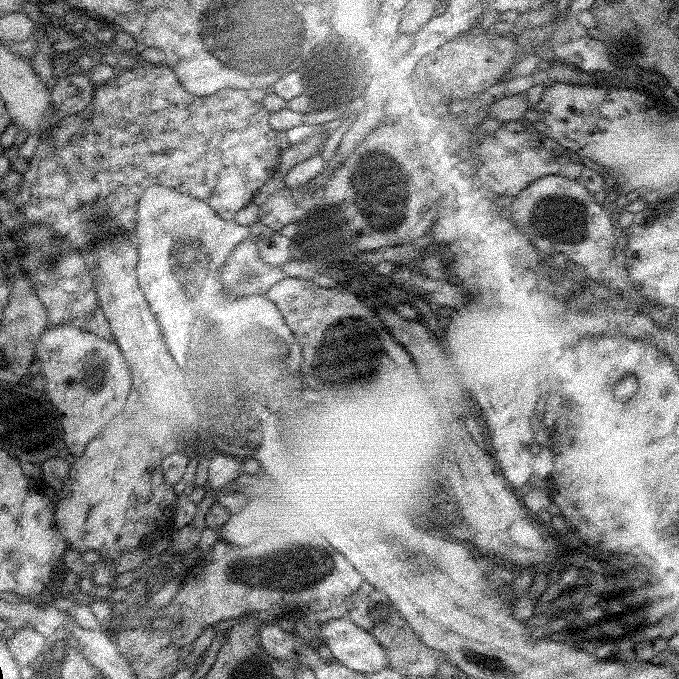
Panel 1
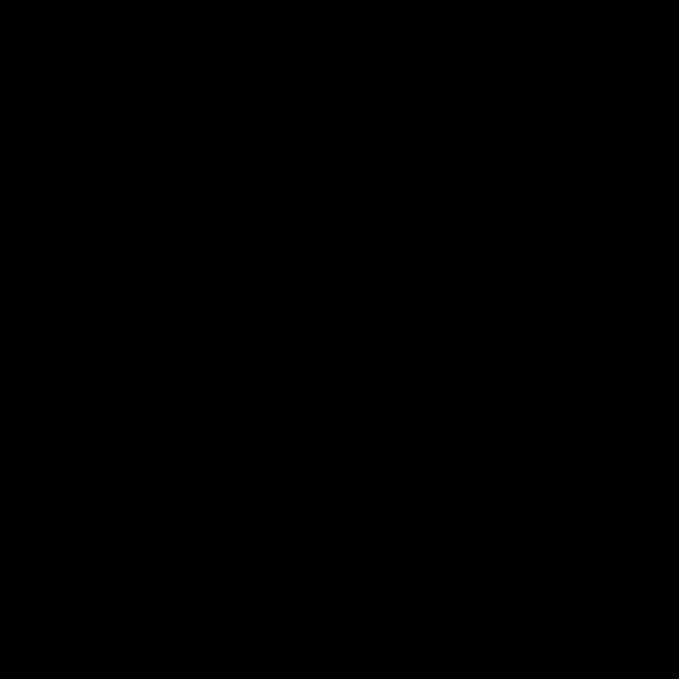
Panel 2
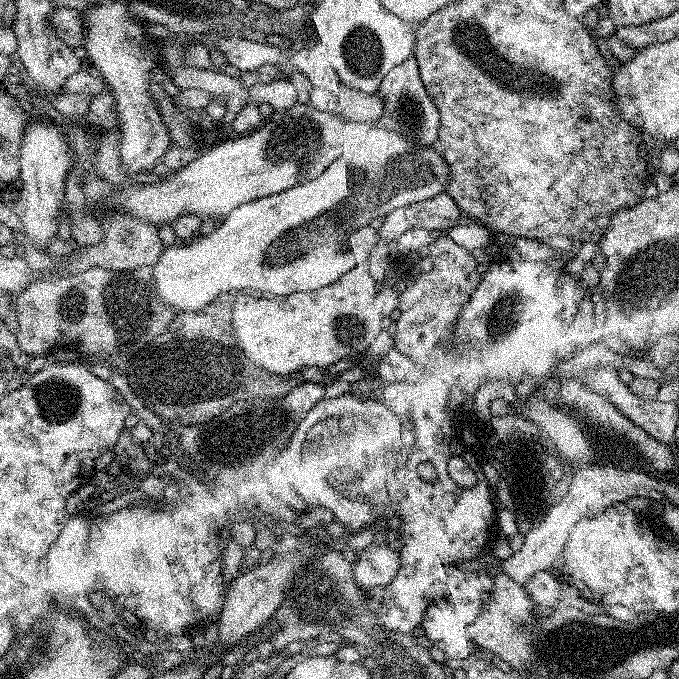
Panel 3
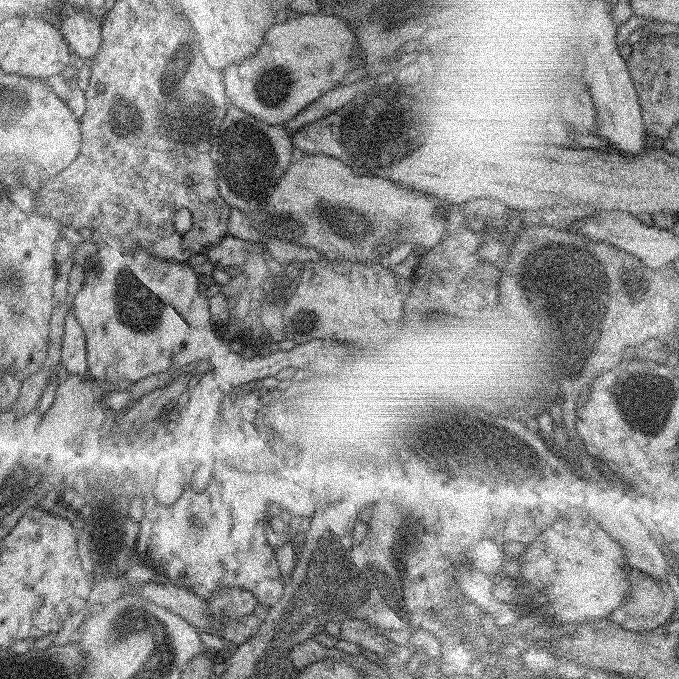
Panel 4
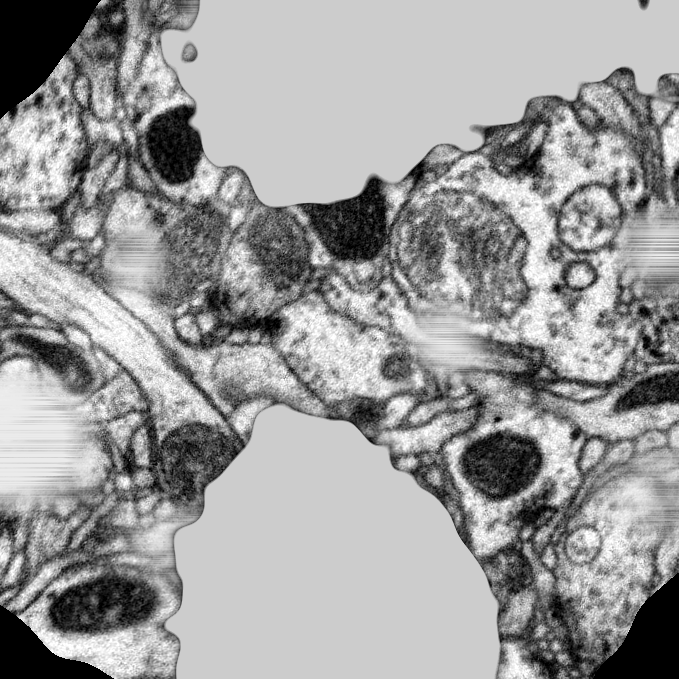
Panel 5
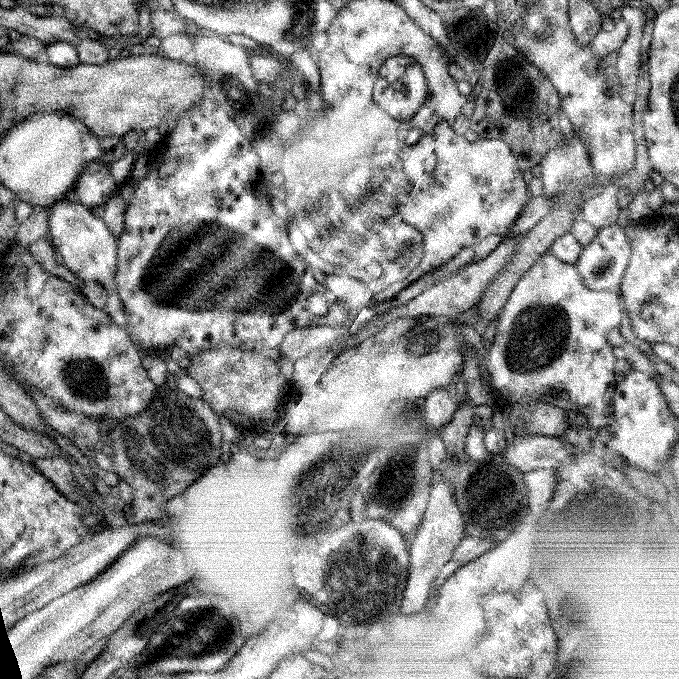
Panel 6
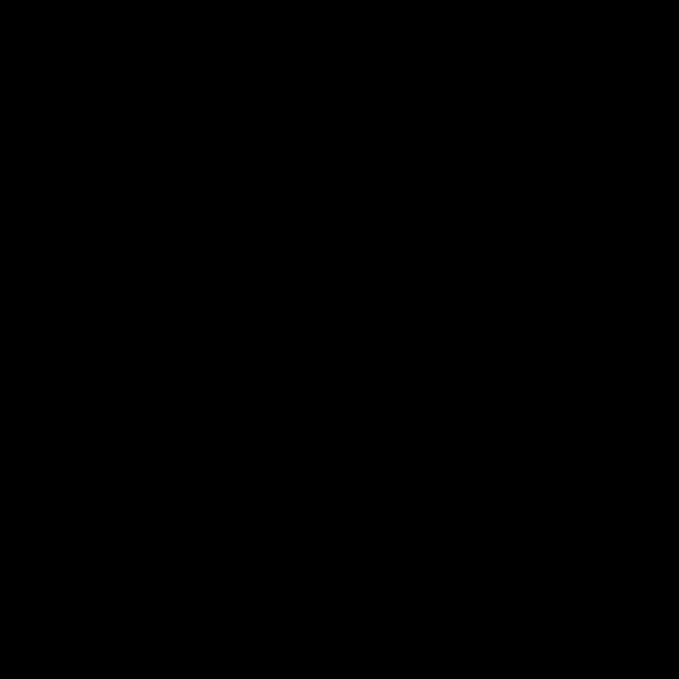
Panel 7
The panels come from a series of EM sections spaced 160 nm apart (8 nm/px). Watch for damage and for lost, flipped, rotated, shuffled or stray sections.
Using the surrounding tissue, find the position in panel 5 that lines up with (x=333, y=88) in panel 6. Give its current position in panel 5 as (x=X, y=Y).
(x=549, y=158)

